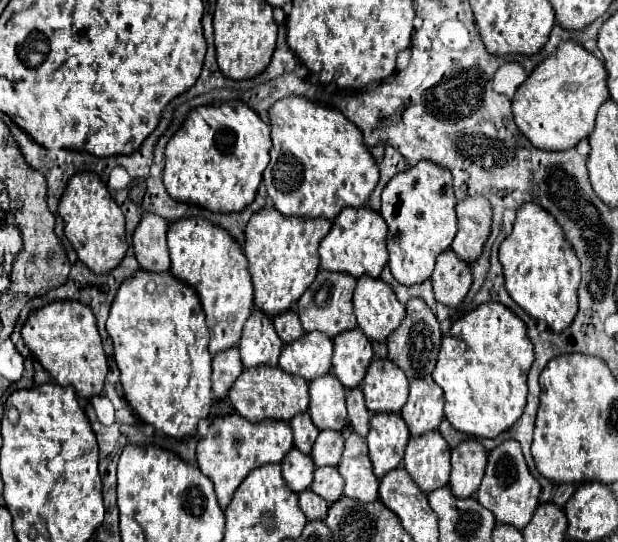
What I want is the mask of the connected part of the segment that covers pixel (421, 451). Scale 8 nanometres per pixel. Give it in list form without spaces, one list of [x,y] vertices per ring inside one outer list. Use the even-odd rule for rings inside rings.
[[[438,431],[410,437],[404,467],[424,493],[444,487],[450,477],[450,447],[446,439]]]

